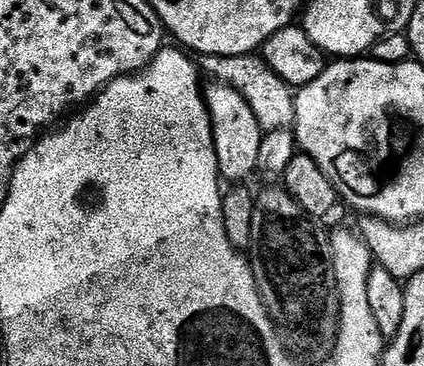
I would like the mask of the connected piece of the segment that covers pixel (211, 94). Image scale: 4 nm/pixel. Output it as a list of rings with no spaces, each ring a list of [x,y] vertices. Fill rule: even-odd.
[[[210,81],[205,84],[204,98],[206,108],[210,114],[210,124],[212,125],[212,146],[216,149],[216,161],[218,163],[218,174],[223,180],[227,179],[227,184],[242,185],[247,182],[246,178],[250,174],[258,171],[258,162],[260,161],[260,145],[264,130],[260,121],[256,119],[256,114],[252,111],[251,105],[245,100],[244,96],[228,84]]]

